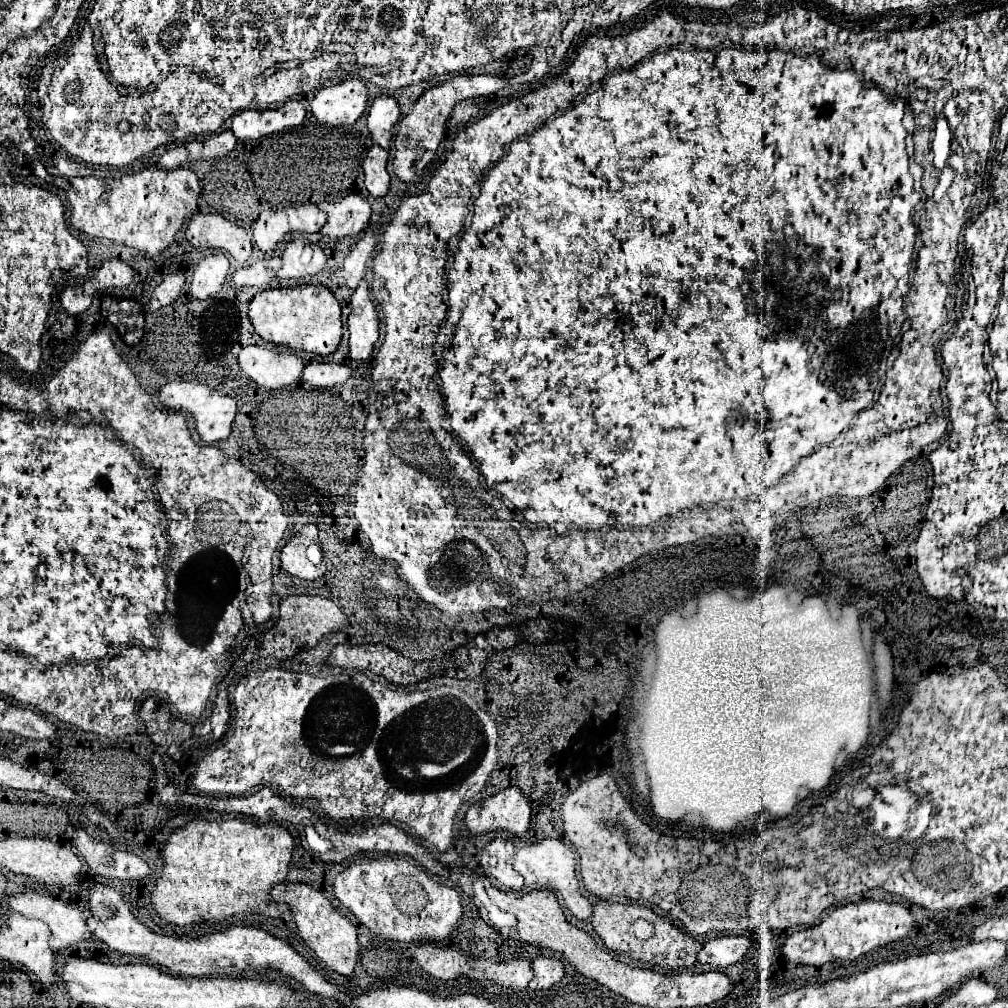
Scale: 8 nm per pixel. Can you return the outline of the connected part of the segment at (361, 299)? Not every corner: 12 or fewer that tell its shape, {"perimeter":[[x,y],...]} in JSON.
{"perimeter":[[368,284],[352,294],[350,358],[366,360],[378,340]]}

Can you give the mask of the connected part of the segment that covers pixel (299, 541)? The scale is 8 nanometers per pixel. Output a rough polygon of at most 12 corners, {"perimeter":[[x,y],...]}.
{"perimeter":[[316,524],[280,552],[282,568],[316,580],[326,572]]}

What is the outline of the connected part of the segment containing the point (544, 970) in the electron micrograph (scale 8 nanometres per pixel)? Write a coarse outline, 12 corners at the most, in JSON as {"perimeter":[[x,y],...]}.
{"perimeter":[[538,956],[532,962],[530,990],[544,990],[564,976],[560,958]]}

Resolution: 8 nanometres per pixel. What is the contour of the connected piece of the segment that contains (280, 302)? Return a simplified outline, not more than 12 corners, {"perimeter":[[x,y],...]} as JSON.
{"perimeter":[[322,284],[264,290],[250,302],[272,344],[328,356],[340,302]]}

